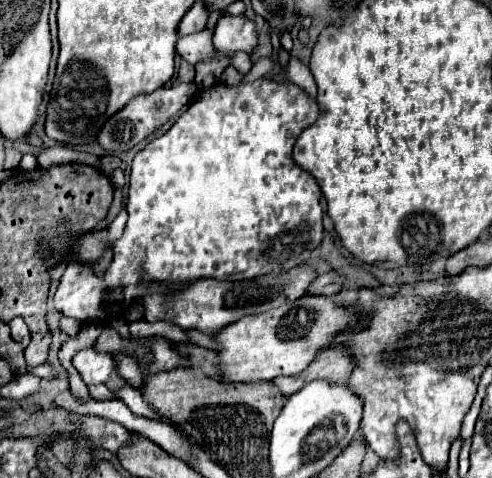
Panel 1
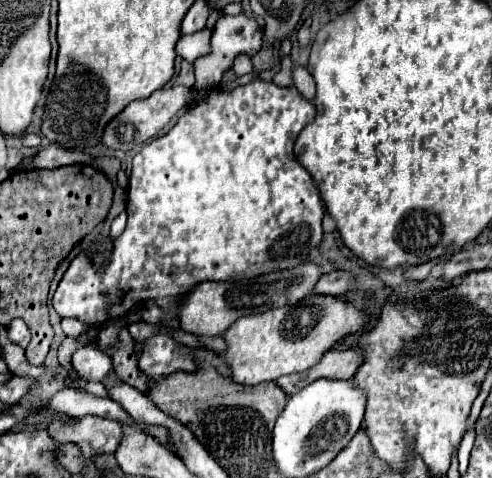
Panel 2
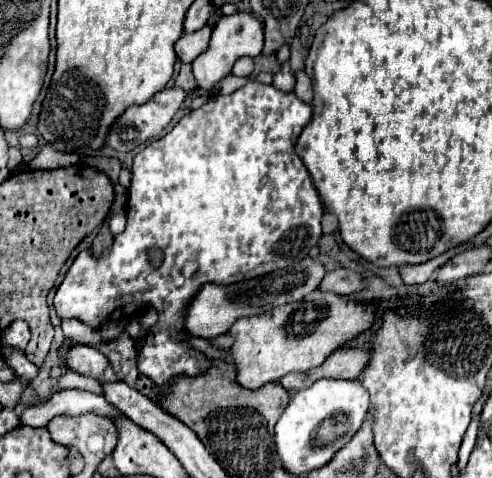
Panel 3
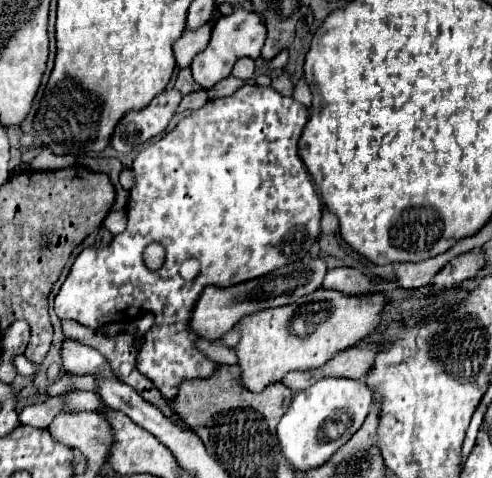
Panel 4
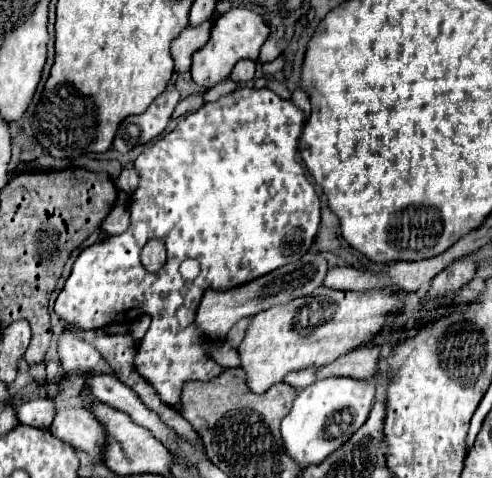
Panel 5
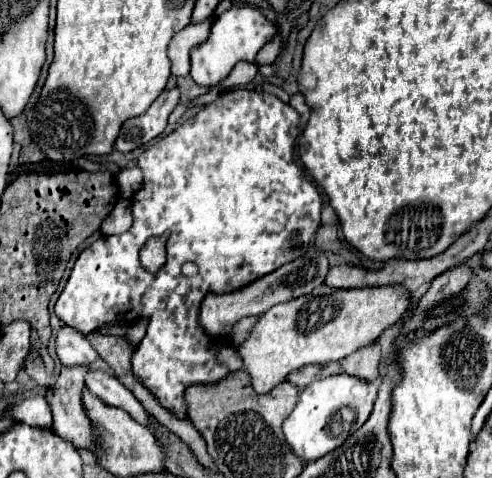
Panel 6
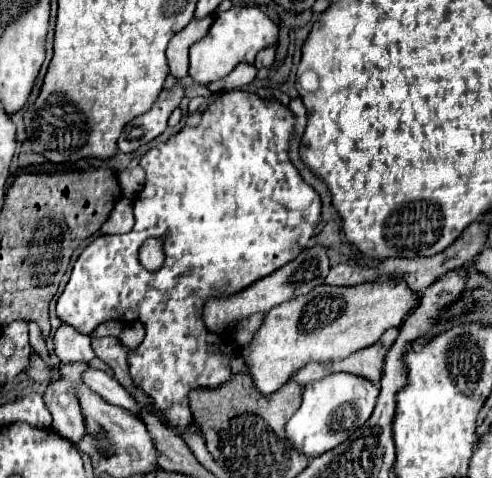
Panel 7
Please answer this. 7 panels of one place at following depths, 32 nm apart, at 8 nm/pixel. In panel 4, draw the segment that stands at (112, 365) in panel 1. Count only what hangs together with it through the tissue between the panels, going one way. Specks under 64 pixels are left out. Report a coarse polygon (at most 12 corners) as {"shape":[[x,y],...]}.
{"shape":[[62,342],[64,370],[100,376],[106,358],[96,348]]}

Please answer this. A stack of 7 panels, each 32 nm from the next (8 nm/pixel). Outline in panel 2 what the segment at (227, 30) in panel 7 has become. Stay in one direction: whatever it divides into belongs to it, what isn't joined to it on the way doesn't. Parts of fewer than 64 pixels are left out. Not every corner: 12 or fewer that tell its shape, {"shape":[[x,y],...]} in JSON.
{"shape":[[246,14],[220,16],[212,50],[194,62],[196,88],[222,80],[236,54],[256,54],[262,34]]}

